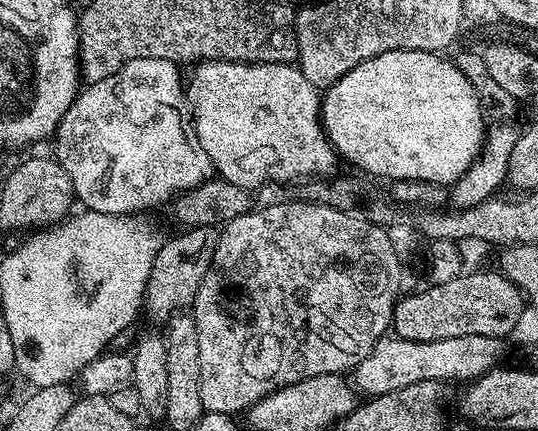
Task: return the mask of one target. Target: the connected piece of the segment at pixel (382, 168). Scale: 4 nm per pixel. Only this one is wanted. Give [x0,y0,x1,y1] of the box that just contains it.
[320,50,488,186]

